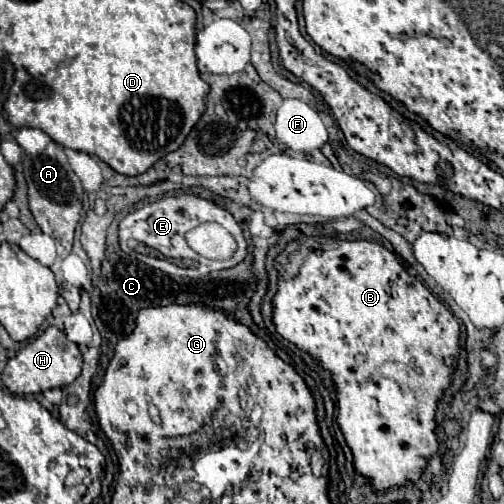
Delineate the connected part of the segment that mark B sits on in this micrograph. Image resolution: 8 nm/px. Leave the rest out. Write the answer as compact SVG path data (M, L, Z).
M319 238L319 240L311 240L309 246L305 246L303 242L297 244L297 250L301 250L303 256L295 256L295 262L289 260L289 264L281 264L279 266L279 292L273 298L273 322L277 326L277 332L293 342L297 348L309 352L323 368L327 368L333 374L335 386L337 386L337 396L339 396L339 416L337 416L337 424L349 444L349 448L353 450L353 464L355 470L363 476L367 476L373 484L373 488L377 490L387 490L389 486L403 486L405 482L409 482L409 472L417 472L421 474L427 458L437 450L439 442L437 442L437 434L435 434L435 410L437 410L437 400L441 398L445 386L449 386L449 366L445 364L447 358L456 357L462 350L459 342L459 324L453 318L453 314L439 302L439 298L435 294L429 292L429 288L407 274L407 270L399 264L397 256L393 252L389 252L387 248L383 248L381 244L375 242L367 242L367 240L335 240L335 238Z

